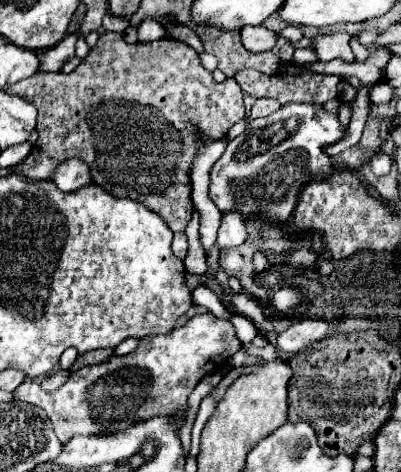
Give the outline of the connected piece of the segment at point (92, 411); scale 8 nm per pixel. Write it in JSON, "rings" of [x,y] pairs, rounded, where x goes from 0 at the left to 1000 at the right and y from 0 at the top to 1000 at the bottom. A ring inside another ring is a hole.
{"rings":[[[499,663],[469,676],[469,684],[449,697],[434,697],[414,710],[379,710],[344,722],[344,735],[334,748],[289,756],[279,752],[249,773],[224,773],[185,786],[155,820],[120,833],[100,820],[95,807],[65,803],[40,828],[45,850],[65,850],[75,858],[105,862],[125,892],[135,896],[135,913],[155,939],[170,939],[185,922],[259,922],[259,917],[289,917],[319,909],[329,896],[374,888],[384,879],[429,879],[429,871],[449,871],[449,862],[469,862],[464,845],[489,820],[489,811],[534,786],[549,786],[564,778],[574,756],[603,735],[603,727],[589,714],[589,701],[574,680],[539,676],[529,663]]]}

